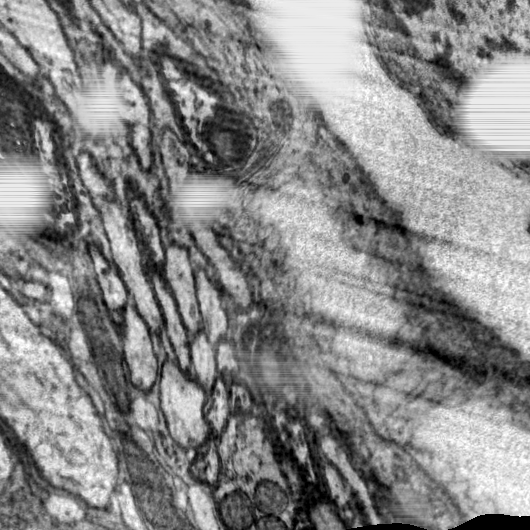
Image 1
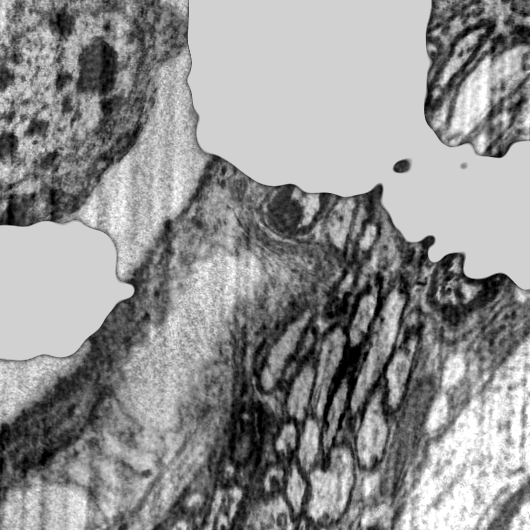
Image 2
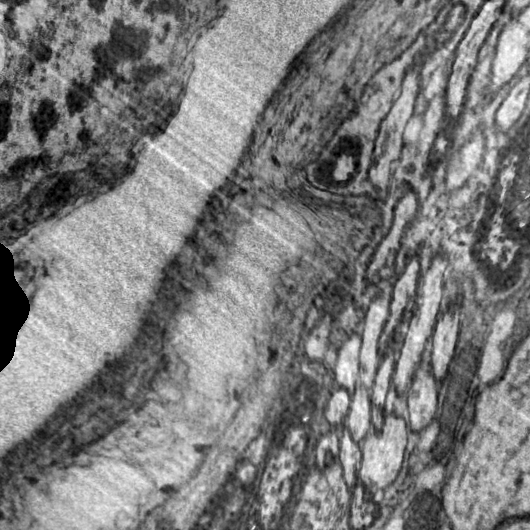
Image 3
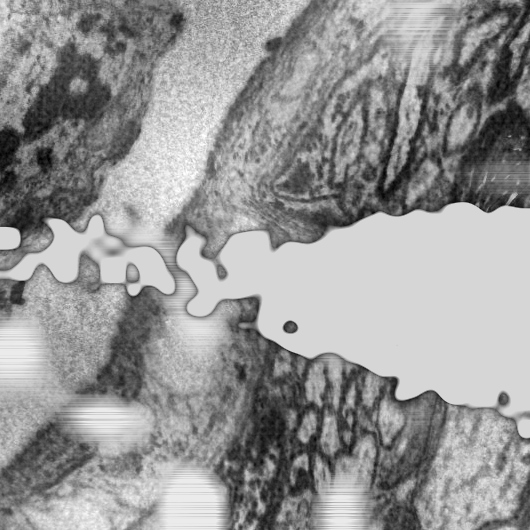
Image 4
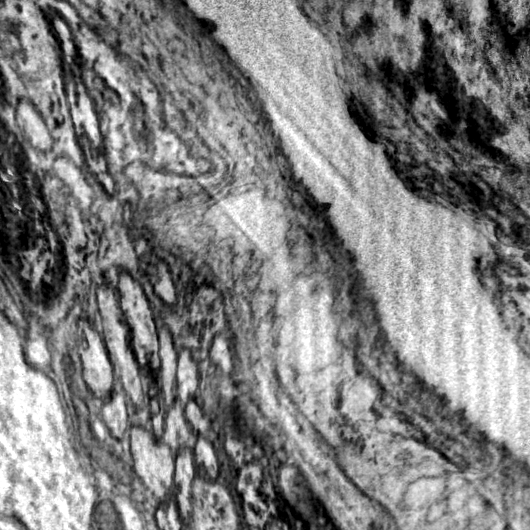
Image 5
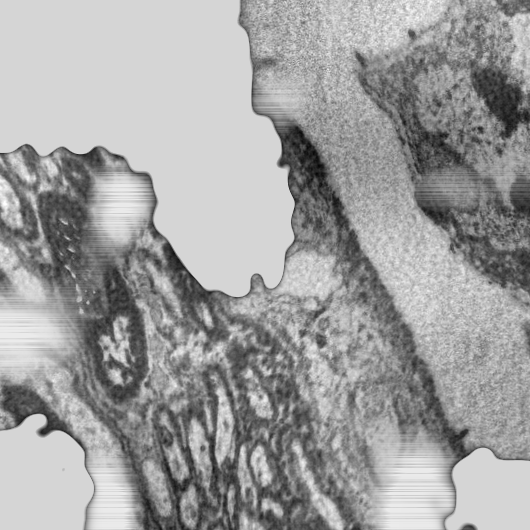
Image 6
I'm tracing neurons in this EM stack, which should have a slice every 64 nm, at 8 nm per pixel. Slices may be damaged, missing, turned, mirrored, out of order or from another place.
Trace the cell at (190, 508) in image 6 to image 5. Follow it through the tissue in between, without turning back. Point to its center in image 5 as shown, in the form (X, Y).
(113, 411)

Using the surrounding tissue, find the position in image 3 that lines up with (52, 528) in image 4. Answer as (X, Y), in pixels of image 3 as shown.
(75, 503)

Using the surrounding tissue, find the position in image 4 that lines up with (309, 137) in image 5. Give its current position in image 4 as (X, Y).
(180, 159)

